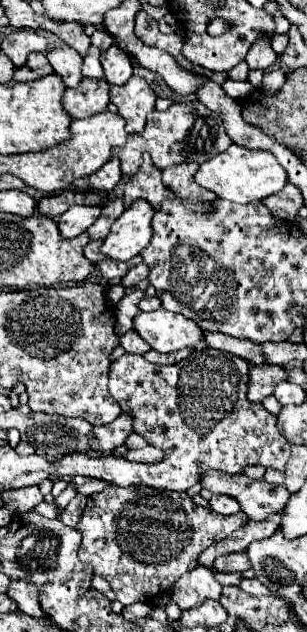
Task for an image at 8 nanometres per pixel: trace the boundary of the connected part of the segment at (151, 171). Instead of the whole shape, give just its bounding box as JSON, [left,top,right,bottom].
[125,154,169,210]

